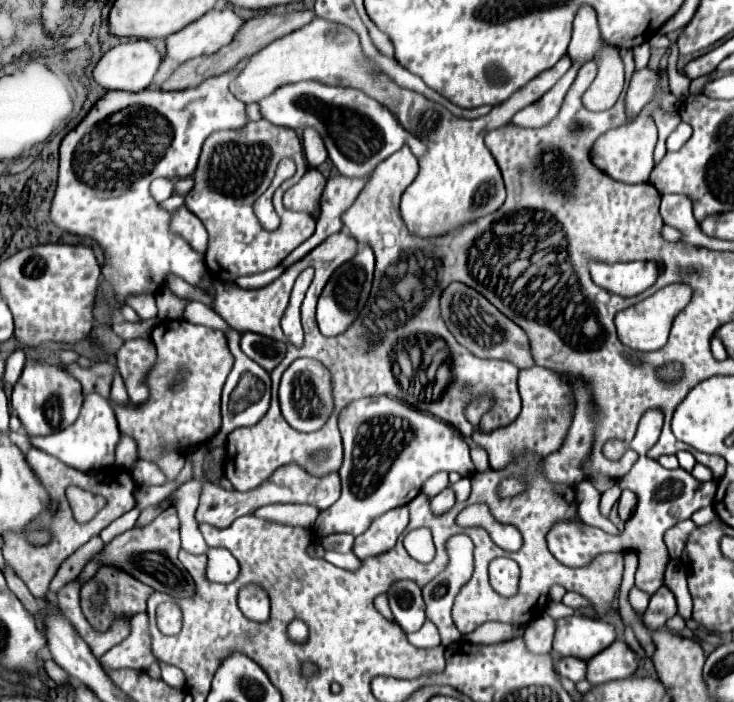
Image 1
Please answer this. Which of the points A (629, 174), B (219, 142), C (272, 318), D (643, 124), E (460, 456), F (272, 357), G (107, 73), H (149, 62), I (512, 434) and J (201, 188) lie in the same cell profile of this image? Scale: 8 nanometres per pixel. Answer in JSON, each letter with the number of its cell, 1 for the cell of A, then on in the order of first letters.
{"A":1,"B":2,"C":3,"D":1,"E":4,"F":5,"G":6,"H":6,"I":7,"J":2}

